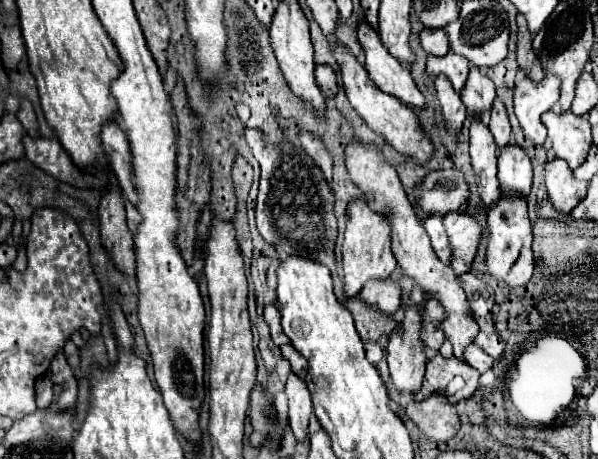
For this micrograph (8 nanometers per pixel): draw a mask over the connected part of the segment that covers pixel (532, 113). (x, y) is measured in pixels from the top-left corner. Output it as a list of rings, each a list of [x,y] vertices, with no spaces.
[[[546,76],[538,84],[530,82],[530,78],[522,78],[514,88],[516,118],[524,130],[524,136],[536,146],[542,146],[546,140],[546,128],[540,122],[540,116],[552,110],[552,106],[558,102],[558,96],[558,78],[552,76]]]

